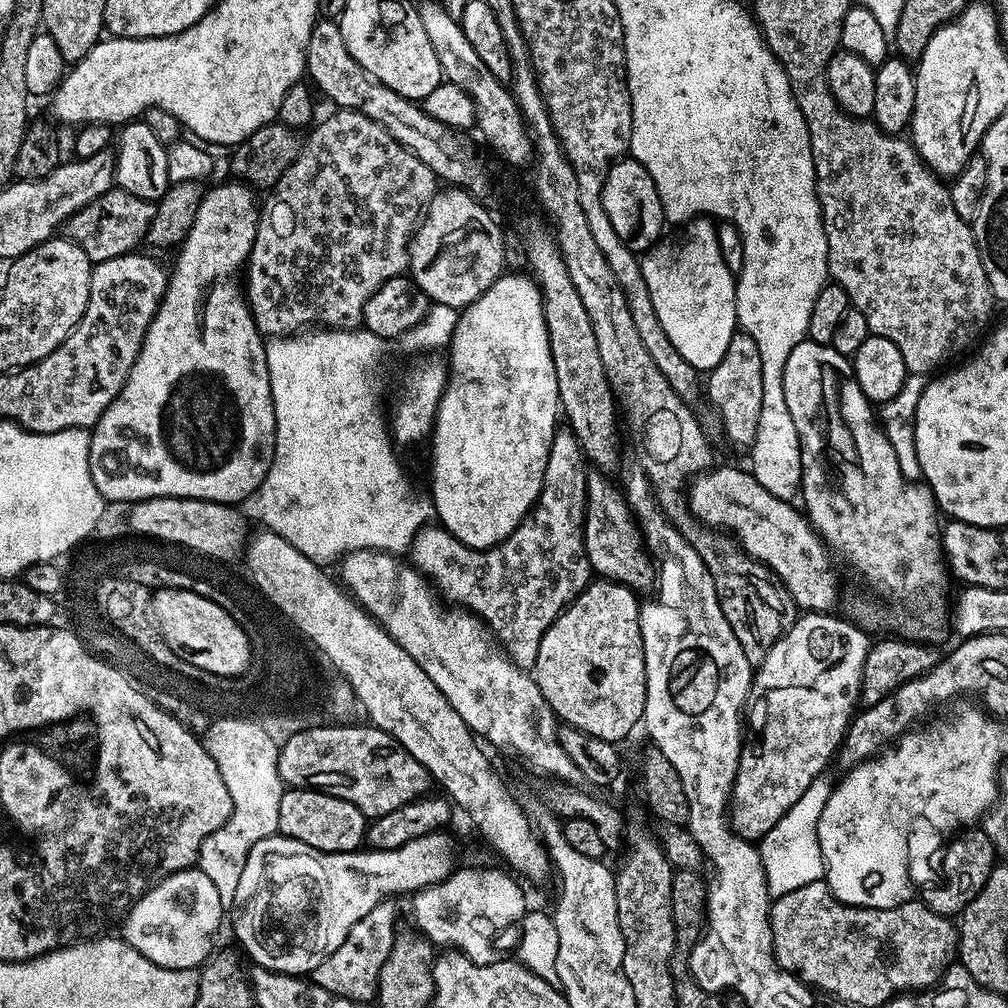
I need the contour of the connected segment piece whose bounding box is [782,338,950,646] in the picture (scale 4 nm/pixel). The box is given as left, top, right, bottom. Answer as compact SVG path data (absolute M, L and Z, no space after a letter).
M805 338L798 346L794 346L794 350L790 350L790 358L786 358L782 390L786 394L786 406L790 409L790 418L794 418L794 427L800 439L802 496L804 492L802 508L809 524L819 532L820 539L839 559L841 556L846 563L852 564L853 570L874 591L892 600L889 608L883 608L880 604L858 605L855 623L869 634L884 634L887 628L893 628L897 637L918 640L921 644L939 645L939 640L944 636L944 627L947 629L950 624L946 608L943 608L950 572L938 535L942 528L938 505L927 484L904 479L894 454L894 446L890 446L873 405L858 386L851 359L838 354L831 344L819 344Z

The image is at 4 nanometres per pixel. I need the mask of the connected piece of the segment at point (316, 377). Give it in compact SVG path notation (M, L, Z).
M317 327L315 330L301 330L291 336L269 339L264 346L270 394L276 419L276 441L272 447L272 464L268 467L266 478L256 487L255 492L243 501L242 512L249 521L257 520L260 526L267 531L286 538L286 542L290 542L290 546L294 546L294 550L302 550L302 554L306 554L306 558L317 562L332 559L335 561L354 550L378 550L393 554L407 553L416 533L425 527L434 516L431 499L424 497L423 500L420 496L411 496L408 493L408 484L404 481L404 468L400 465L399 458L396 457L395 450L397 451L397 449L386 431L385 421L384 424L380 421L380 416L376 413L376 404L372 401L372 380L368 377L368 372L375 370L376 363L379 362L380 355L384 352L384 344L385 341L381 337L375 336L367 330Z

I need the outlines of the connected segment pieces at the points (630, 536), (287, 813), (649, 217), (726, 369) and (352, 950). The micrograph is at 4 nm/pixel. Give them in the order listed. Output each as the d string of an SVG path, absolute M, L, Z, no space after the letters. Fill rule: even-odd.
M592 470L587 473L588 493L584 499L584 557L590 562L593 573L605 580L615 580L618 584L627 584L633 590L651 589L654 584L654 561L644 546L644 538L639 524L632 514L623 495L607 480L605 473Z
M288 788L280 799L278 806L278 832L279 835L289 836L298 842L306 842L314 850L323 852L354 852L365 843L366 817L350 802L325 792L315 792L313 788Z
M621 158L610 166L602 186L602 210L606 210L606 218L610 218L610 226L614 226L618 238L637 254L647 252L661 239L660 231L666 228L662 198L658 198L654 178L650 178L646 166L631 158Z
M739 330L730 338L730 346L726 346L722 362L718 362L718 366L707 373L707 396L720 415L725 434L738 447L751 449L758 434L758 414L762 410L762 358L758 358L758 346L754 346L754 338Z
M391 899L378 902L374 910L358 918L346 934L346 942L338 946L338 950L331 952L324 961L310 973L311 979L322 990L330 990L330 994L335 996L344 996L347 1000L359 1000L361 1002L370 1002L376 1000L376 989L380 986L380 971L382 962L386 962L386 954L394 946L398 935L396 928L396 908Z

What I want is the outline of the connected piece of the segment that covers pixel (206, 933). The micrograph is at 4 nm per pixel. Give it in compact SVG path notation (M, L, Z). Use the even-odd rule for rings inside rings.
M199 866L187 868L185 872L175 872L149 888L145 896L133 903L128 915L122 921L123 939L127 940L138 954L142 954L152 964L163 968L199 969L213 955L212 939L220 928L220 915L226 912L225 905L220 903L218 890L210 883L210 878L202 874Z

